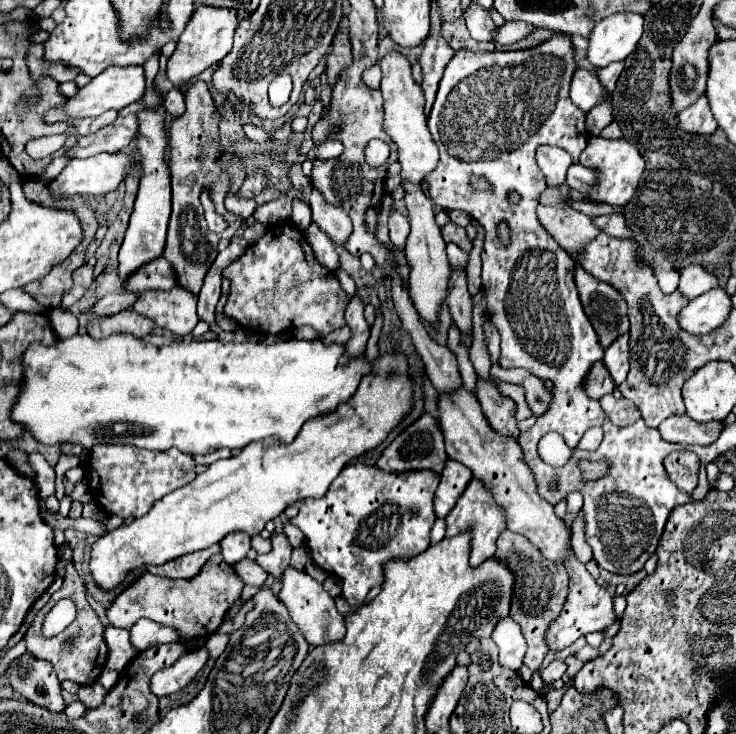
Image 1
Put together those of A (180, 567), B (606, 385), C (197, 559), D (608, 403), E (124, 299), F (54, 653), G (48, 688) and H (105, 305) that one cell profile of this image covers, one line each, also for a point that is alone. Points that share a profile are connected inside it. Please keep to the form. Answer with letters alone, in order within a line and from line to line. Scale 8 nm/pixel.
A C
B
D
E H
F
G

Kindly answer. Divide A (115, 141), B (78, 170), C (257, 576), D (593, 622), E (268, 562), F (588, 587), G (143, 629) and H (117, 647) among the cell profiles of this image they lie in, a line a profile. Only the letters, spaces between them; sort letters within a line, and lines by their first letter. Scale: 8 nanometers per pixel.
A
B
C
D F
E
G
H

